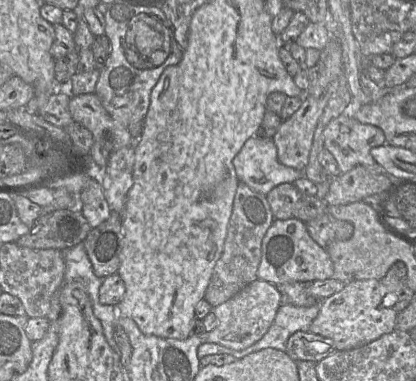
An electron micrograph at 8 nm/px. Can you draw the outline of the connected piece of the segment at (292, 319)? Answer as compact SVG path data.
M320 302L309 307L282 303L266 334L253 345L237 351L217 343L203 343L198 347L198 357L200 359L207 355L226 353L233 355L235 359L241 359L250 353L265 348L286 351L289 337L298 331L309 331L310 325L317 317L319 310Z

